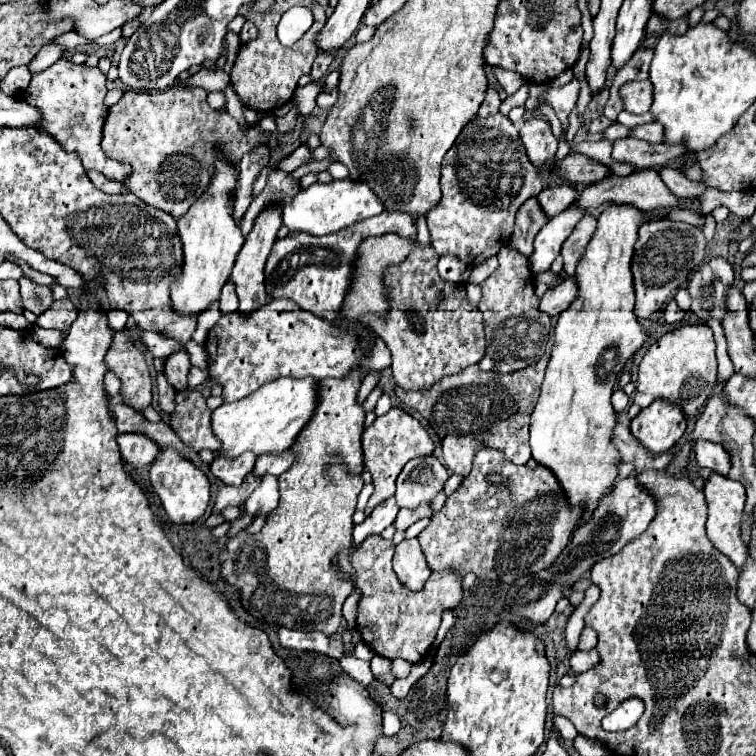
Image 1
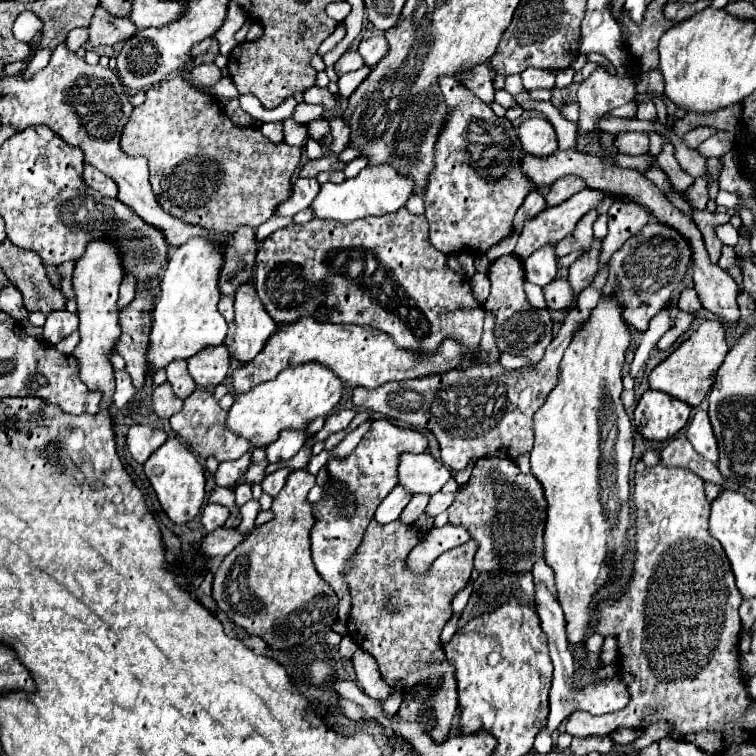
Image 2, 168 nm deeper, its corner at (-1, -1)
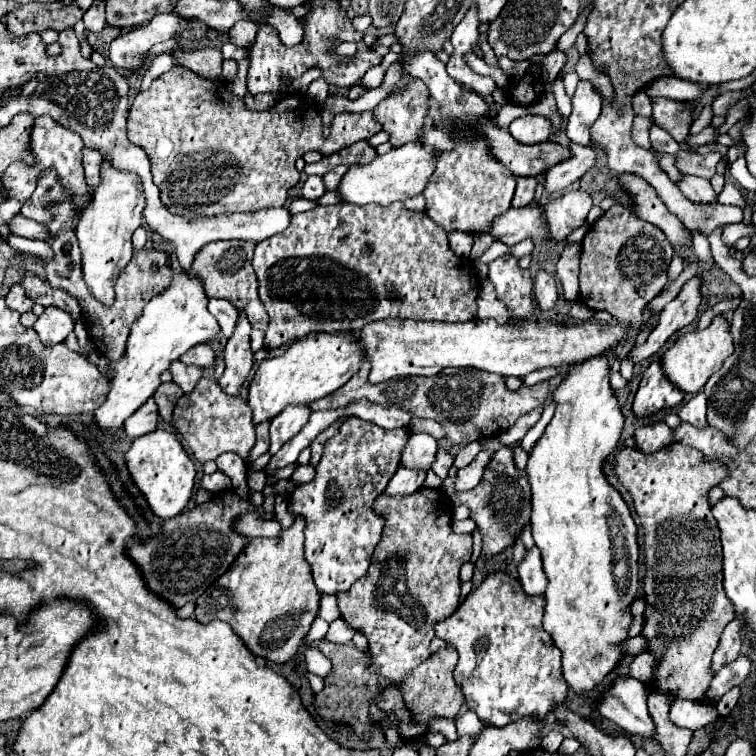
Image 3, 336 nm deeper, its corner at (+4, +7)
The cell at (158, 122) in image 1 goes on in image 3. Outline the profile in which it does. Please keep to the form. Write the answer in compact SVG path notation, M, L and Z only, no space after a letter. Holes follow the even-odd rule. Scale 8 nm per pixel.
M177 66L177 68L173 68L173 70L165 72L165 74L161 74L159 78L153 80L153 84L151 84L149 90L139 92L139 94L135 96L135 100L133 100L133 106L131 106L129 118L127 118L127 138L129 138L135 146L139 146L139 148L143 148L143 150L147 152L147 156L149 156L149 160L151 160L153 182L155 182L155 184L159 186L159 190L161 190L161 202L167 206L169 212L173 212L173 214L177 214L177 216L185 216L185 218L195 218L195 216L221 216L221 214L233 214L233 212L259 212L259 210L269 208L269 206L271 206L271 208L283 206L285 200L287 200L287 190L293 188L293 186L297 184L297 180L299 180L299 172L297 172L297 168L295 168L295 160L297 160L299 156L303 156L303 154L309 152L309 150L317 150L317 152L321 152L323 156L329 156L329 152L337 152L337 150L347 148L349 144L355 144L355 142L359 142L359 140L367 140L367 138L371 138L373 134L377 134L379 130L381 130L381 124L375 120L373 112L359 112L359 114L347 114L347 112L343 112L343 114L337 114L337 116L335 116L335 120L333 120L333 124L331 124L331 136L325 138L325 136L323 136L323 128L321 128L319 104L315 104L313 100L309 100L305 94L301 94L301 96L299 96L299 94L293 94L293 100L289 100L289 98L279 100L279 102L275 104L275 108L271 108L271 110L251 112L251 110L245 108L245 104L243 104L241 98L233 96L229 90L227 90L227 92L221 90L221 88L217 86L217 82L205 80L205 78L197 76L195 72L191 72L191 70L187 70L187 68L181 68L181 66Z

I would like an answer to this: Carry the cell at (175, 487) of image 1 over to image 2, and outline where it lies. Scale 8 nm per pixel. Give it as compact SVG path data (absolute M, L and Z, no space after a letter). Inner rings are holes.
M168 438L158 450L152 452L152 456L144 462L144 474L150 480L162 510L174 524L190 522L200 512L204 496L206 496L204 470L200 466L200 462L196 460L196 456L184 444L180 444L176 438Z

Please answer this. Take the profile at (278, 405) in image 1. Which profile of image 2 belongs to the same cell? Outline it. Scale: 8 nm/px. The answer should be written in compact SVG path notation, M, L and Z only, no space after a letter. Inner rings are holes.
M308 362L302 366L282 370L274 380L254 386L254 390L240 394L228 410L228 428L252 442L252 446L268 446L282 430L302 430L308 420L328 416L340 402L344 382L326 366Z

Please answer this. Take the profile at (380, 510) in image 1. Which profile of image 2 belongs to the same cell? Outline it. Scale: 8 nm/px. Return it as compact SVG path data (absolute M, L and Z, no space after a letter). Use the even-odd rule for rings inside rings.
M400 484L382 500L382 504L378 506L378 510L376 510L376 520L380 522L380 524L388 524L388 522L394 522L394 520L398 520L400 518L400 514L402 514L402 510L406 508L406 504L410 502L410 492L406 492Z

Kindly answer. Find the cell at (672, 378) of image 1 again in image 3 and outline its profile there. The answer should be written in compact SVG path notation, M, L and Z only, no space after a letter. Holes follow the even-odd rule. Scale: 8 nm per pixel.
M715 316L705 330L691 330L677 338L677 342L661 358L663 372L669 378L669 382L677 386L681 392L697 394L705 386L709 376L723 366L725 358L731 352L733 352L733 338L729 332L729 324L723 316Z

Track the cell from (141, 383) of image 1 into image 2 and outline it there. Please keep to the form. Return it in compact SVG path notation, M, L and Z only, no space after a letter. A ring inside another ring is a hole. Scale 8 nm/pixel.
M142 286L136 290L134 300L120 312L122 334L114 350L124 358L126 370L132 378L136 390L142 390L146 376L146 348L150 334L150 312L154 304L154 294L150 288Z

